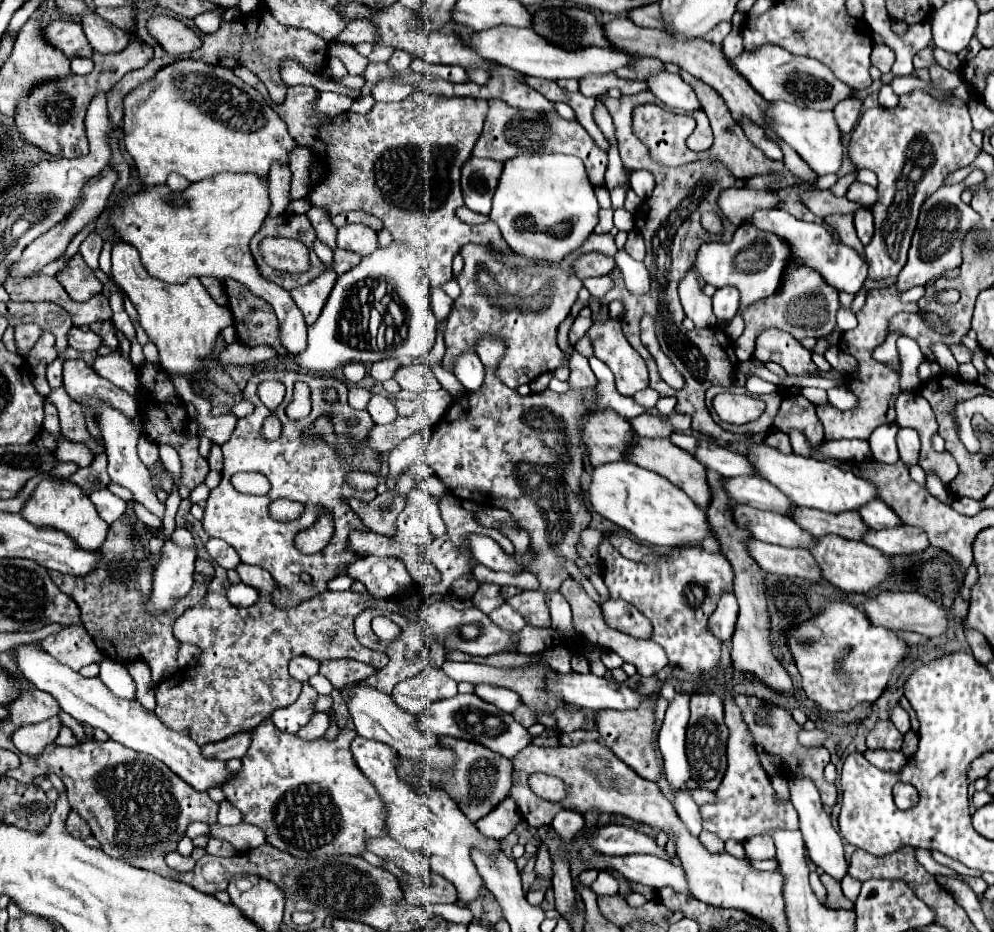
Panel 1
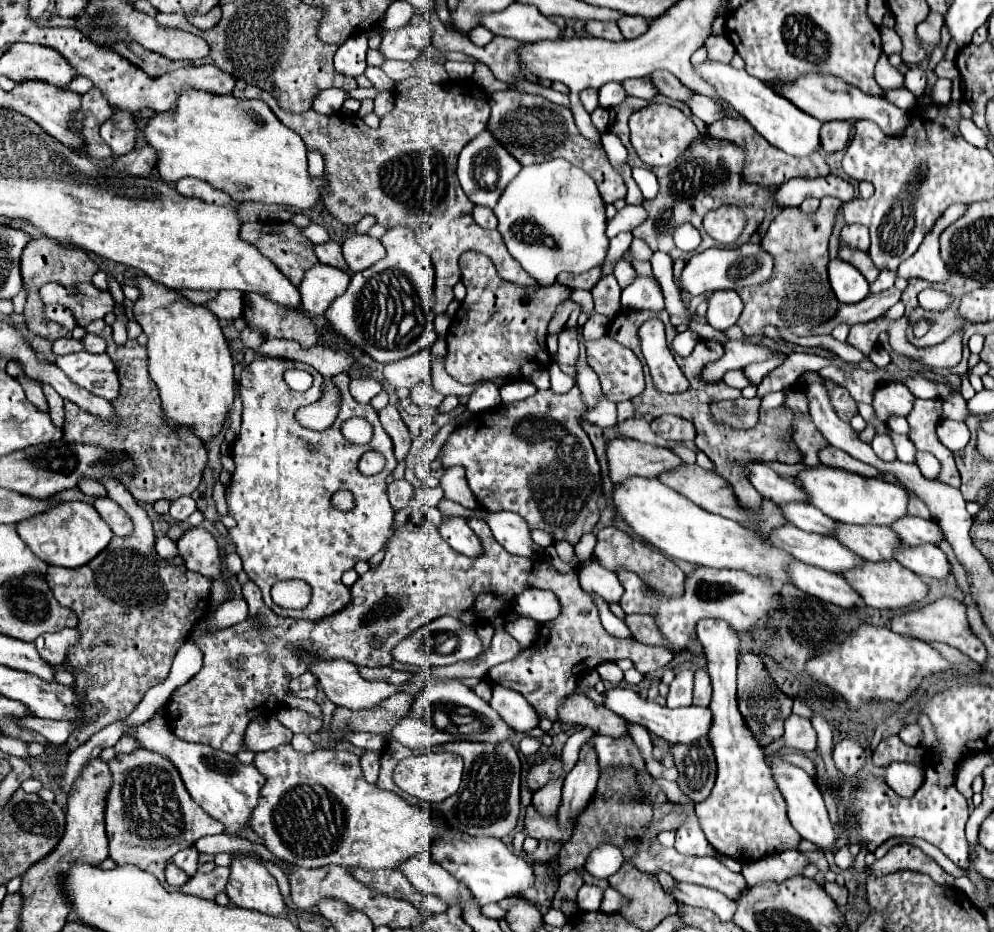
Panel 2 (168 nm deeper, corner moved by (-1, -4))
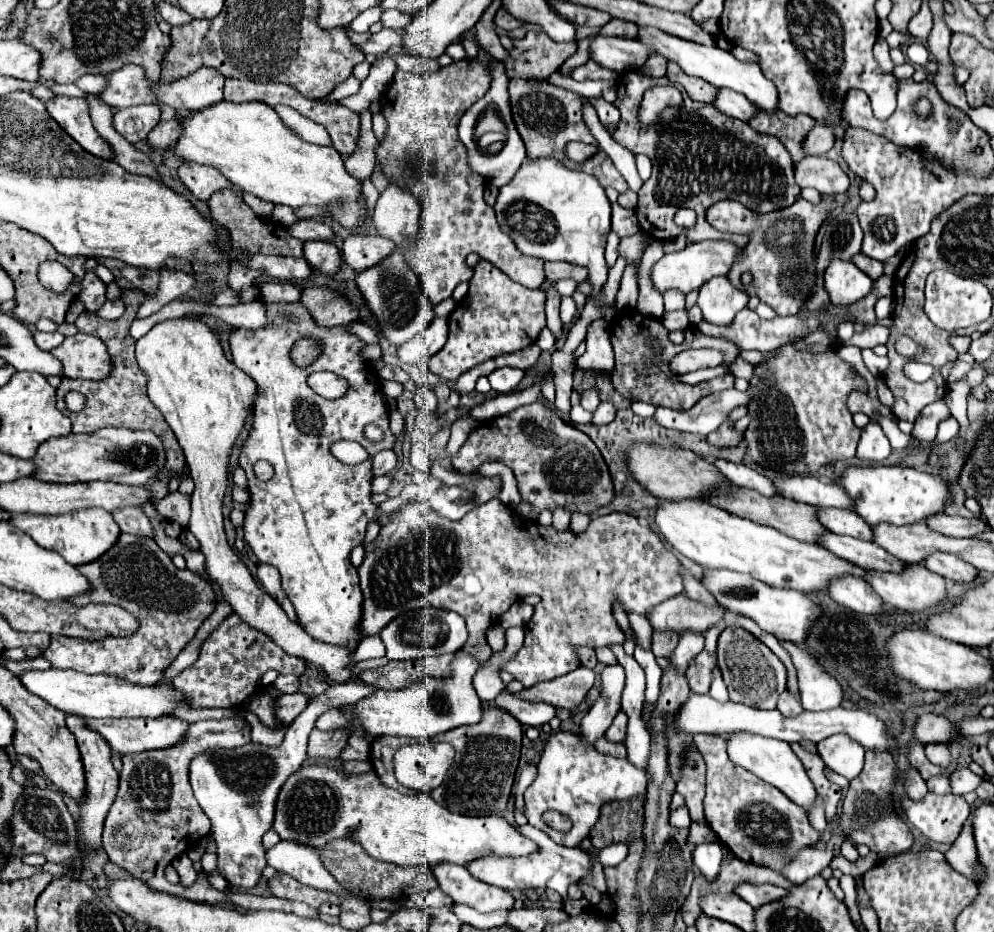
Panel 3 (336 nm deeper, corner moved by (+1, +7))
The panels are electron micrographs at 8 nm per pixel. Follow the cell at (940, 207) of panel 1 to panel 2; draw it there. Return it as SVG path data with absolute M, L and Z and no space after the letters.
M896 287L886 289L882 293L870 293L866 299L854 305L840 305L840 311L836 313L836 319L832 323L824 323L824 327L816 327L812 335L830 335L836 325L858 325L858 323L870 323L872 319L882 317L894 303L900 301L902 291Z

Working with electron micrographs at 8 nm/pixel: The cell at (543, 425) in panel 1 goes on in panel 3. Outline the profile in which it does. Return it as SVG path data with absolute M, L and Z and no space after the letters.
M540 400L534 404L528 404L528 406L520 406L508 414L490 418L488 422L480 422L480 426L470 432L468 440L464 442L464 446L452 460L452 466L460 474L472 474L484 462L502 462L514 472L522 500L532 506L532 512L528 516L530 520L536 520L542 510L554 512L556 508L564 508L568 512L592 514L600 506L610 504L610 500L614 496L614 486L612 486L606 462L602 460L602 454L596 448L596 444L590 440L590 436L586 436L576 426L564 422L556 414L556 410L552 410L550 406L546 406Z

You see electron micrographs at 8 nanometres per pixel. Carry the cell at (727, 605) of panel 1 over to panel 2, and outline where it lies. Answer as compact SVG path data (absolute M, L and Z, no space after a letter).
M702 619L696 625L698 639L708 659L708 673L712 679L712 703L714 725L708 733L716 757L716 785L710 799L696 805L702 831L708 843L726 857L746 865L766 855L796 849L802 841L798 831L786 817L786 803L764 763L764 753L752 735L744 729L744 719L736 703L736 667L738 667L738 633L734 633L722 619Z

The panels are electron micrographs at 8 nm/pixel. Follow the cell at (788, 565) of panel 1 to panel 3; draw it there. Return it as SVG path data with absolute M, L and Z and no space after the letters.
M846 574L836 576L828 582L828 596L832 596L838 604L862 612L862 614L882 614L882 600L880 596L866 584L866 580Z

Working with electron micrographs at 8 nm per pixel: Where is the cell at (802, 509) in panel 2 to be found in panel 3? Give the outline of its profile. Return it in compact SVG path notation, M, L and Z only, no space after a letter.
M816 506L816 516L818 516L820 524L830 532L838 532L838 534L846 534L846 536L854 536L854 538L862 538L862 540L872 538L870 526L862 518L858 518L856 512L842 510L842 508Z

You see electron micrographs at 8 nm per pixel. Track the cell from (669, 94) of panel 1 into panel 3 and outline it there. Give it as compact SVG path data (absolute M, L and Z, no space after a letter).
M720 88L716 98L712 100L712 106L726 114L726 116L732 116L732 118L738 118L738 120L744 120L746 122L746 116L754 116L754 104L750 104L746 100L746 96L734 92L734 90L728 90L728 88Z

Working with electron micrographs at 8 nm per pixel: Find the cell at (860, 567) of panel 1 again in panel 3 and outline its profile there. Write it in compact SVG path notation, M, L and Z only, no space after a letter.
M906 564L902 572L874 572L866 570L866 582L874 588L874 592L882 598L884 604L890 604L900 610L908 612L920 612L936 602L940 602L946 596L946 580L934 572L930 572L922 564Z

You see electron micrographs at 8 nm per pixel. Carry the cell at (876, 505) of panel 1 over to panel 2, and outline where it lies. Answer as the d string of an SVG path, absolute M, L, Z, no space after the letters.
M908 515L900 521L896 521L892 525L892 529L898 533L898 537L904 543L908 543L912 547L918 547L918 545L924 545L924 543L940 545L944 541L942 529L932 519L920 519L920 517Z

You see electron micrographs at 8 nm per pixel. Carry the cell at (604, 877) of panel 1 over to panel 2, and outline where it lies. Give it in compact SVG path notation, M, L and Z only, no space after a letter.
M582 885L576 897L576 903L584 911L596 911L602 901L602 889L596 885Z

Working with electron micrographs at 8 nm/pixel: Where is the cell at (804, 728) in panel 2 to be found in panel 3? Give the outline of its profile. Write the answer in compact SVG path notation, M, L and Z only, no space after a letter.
M786 690L786 692L782 692L782 696L780 696L780 700L778 700L778 710L780 710L784 716L792 718L792 716L798 716L804 708L802 708L800 700L794 698L794 696Z

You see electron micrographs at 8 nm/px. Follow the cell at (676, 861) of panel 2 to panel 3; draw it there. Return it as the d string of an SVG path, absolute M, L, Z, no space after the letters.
M738 882L734 886L734 894L744 898L750 906L758 908L758 904L766 904L766 900L778 900L778 896L784 896L786 890L772 886L772 884L752 884L752 882Z

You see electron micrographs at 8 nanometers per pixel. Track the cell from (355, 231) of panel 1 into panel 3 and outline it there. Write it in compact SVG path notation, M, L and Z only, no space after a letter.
M350 234L342 246L344 262L356 272L378 264L394 248L394 242L372 234Z

